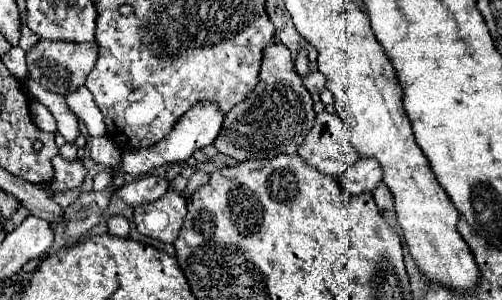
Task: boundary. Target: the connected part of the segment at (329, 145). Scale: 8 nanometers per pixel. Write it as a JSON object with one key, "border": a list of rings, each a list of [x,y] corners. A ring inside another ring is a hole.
{"border":[[[323,111],[317,115],[313,129],[299,147],[299,155],[309,165],[331,177],[341,177],[347,167],[359,159],[355,147],[345,137],[341,127],[343,121],[339,117],[329,117],[329,113]]]}

